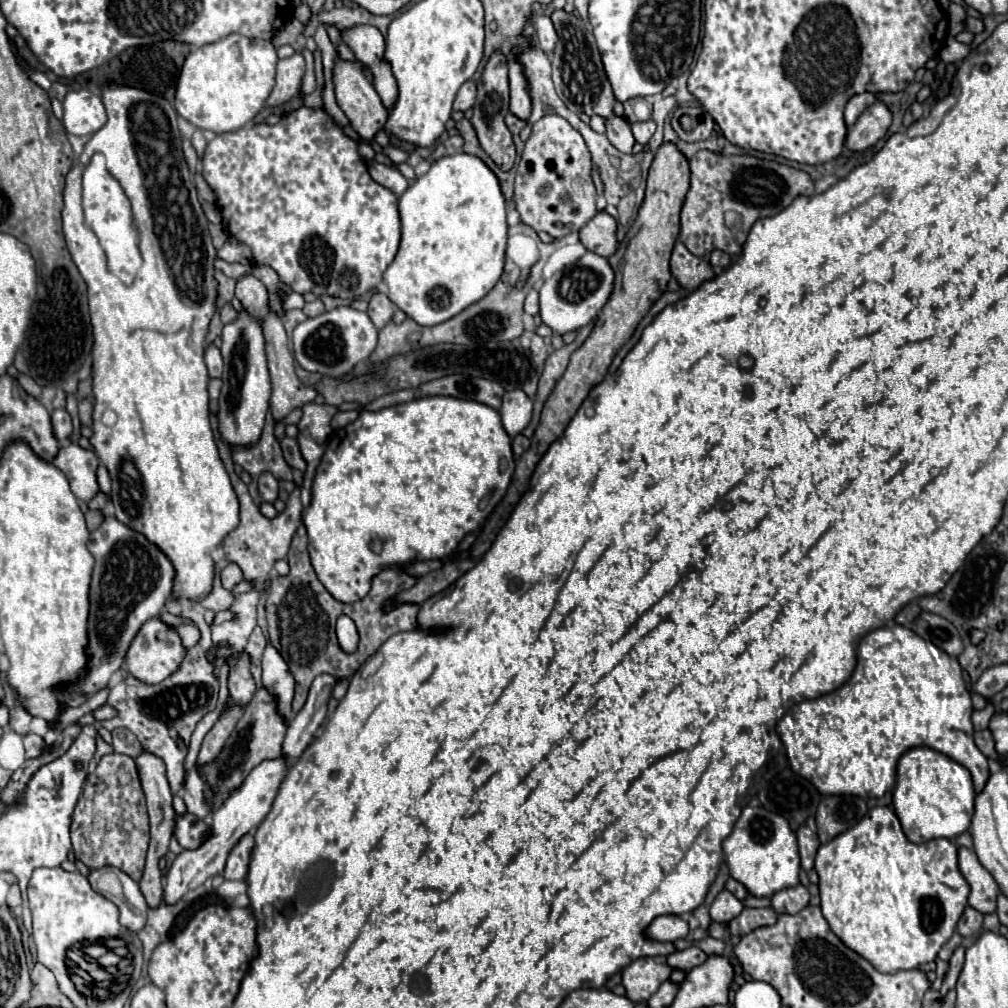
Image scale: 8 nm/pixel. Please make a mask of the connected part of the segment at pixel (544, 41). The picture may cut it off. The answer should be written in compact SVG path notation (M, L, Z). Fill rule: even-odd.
M539 15L535 19L535 27L537 27L537 39L539 39L539 47L543 53L551 55L557 43L557 33L553 29L553 23L547 15Z

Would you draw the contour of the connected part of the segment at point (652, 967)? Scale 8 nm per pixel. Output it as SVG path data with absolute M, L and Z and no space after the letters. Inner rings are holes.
M643 957L633 961L629 967L623 969L623 985L627 989L627 997L633 1003L647 1001L659 985L669 979L673 967L663 961L655 961L653 957Z

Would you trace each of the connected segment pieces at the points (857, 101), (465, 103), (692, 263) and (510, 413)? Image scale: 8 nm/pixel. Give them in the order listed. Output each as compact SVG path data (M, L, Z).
M861 93L861 95L853 95L853 99L849 99L847 107L845 107L845 123L851 129L853 123L857 121L857 117L875 103L875 95L873 93Z
M467 81L461 85L457 97L455 97L455 103L453 103L453 109L455 111L467 111L473 107L475 103L475 95L477 95L477 87L473 81Z
M677 241L671 253L671 273L689 291L695 291L701 283L715 277L709 261L689 253L689 249Z
M513 389L503 395L503 405L499 409L499 415L509 437L519 435L527 427L527 423L531 421L531 413L533 413L533 403L521 389Z

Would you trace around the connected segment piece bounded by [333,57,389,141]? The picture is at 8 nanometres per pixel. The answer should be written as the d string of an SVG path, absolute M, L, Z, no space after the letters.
M335 59L335 67L333 67L333 85L335 85L335 97L337 97L337 105L343 109L343 113L349 117L351 127L365 139L371 141L373 135L383 129L385 119L387 119L387 109L381 103L381 97L377 95L375 87L371 85L371 81L365 77L365 65L361 61L345 61L345 59Z

